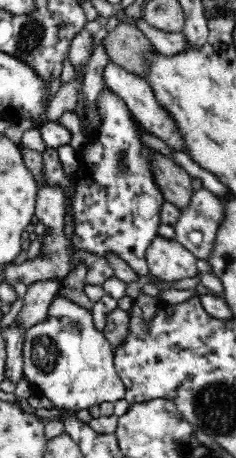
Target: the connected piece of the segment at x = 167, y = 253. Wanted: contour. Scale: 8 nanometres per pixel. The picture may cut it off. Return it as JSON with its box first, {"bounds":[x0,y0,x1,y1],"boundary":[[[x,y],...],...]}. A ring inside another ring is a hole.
{"bounds":[147,236,198,282],"boundary":[[[155,236],[147,249],[149,273],[161,281],[173,282],[198,275],[197,258],[175,239]]]}

